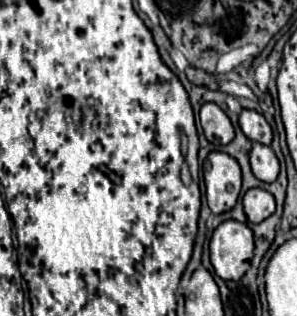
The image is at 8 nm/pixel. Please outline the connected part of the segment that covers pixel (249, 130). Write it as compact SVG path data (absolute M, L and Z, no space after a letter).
M243 109L239 115L239 127L249 141L261 143L261 145L271 145L273 133L271 133L271 127L261 113L251 111L251 109Z

